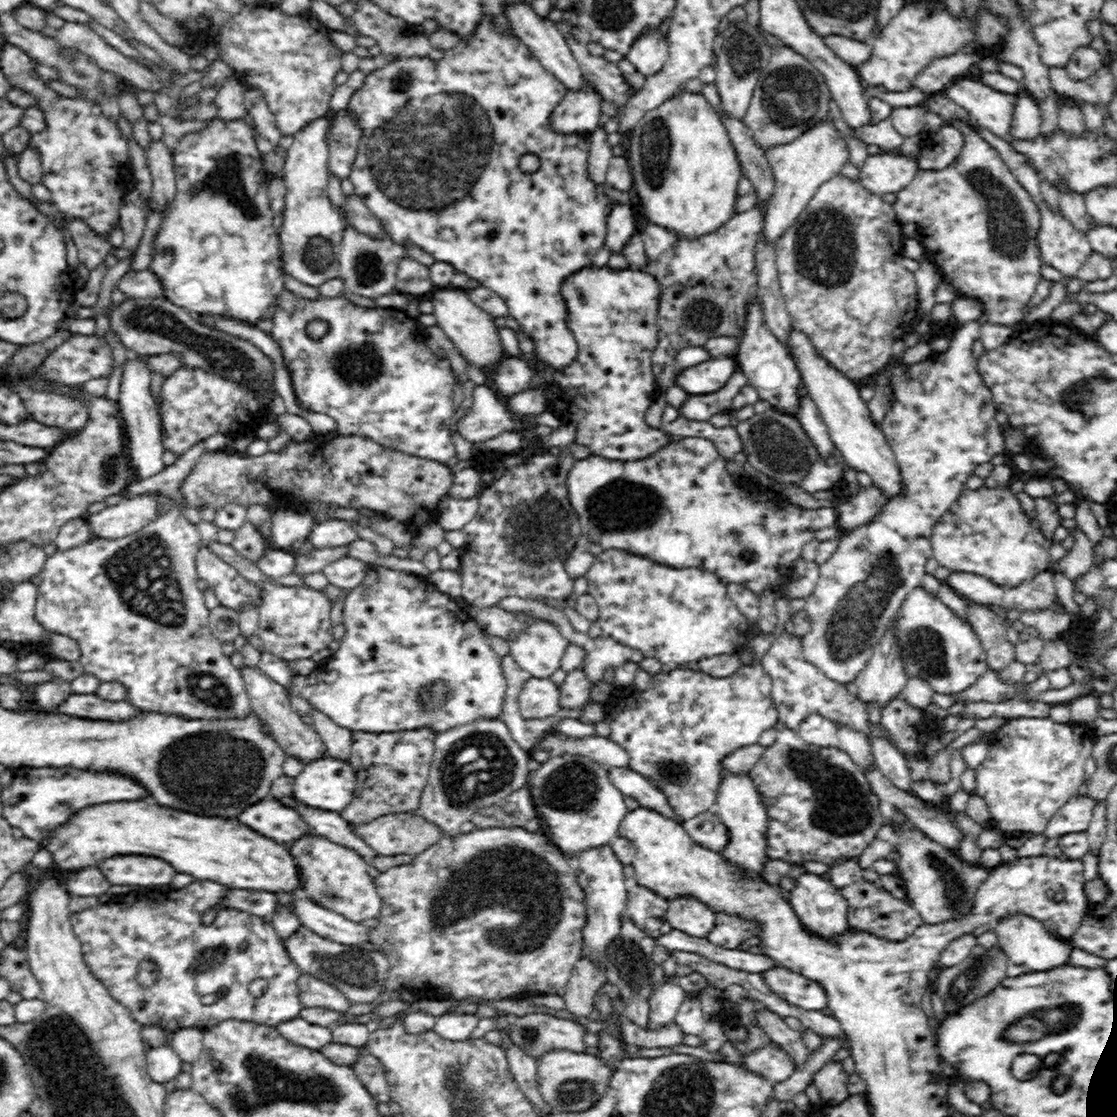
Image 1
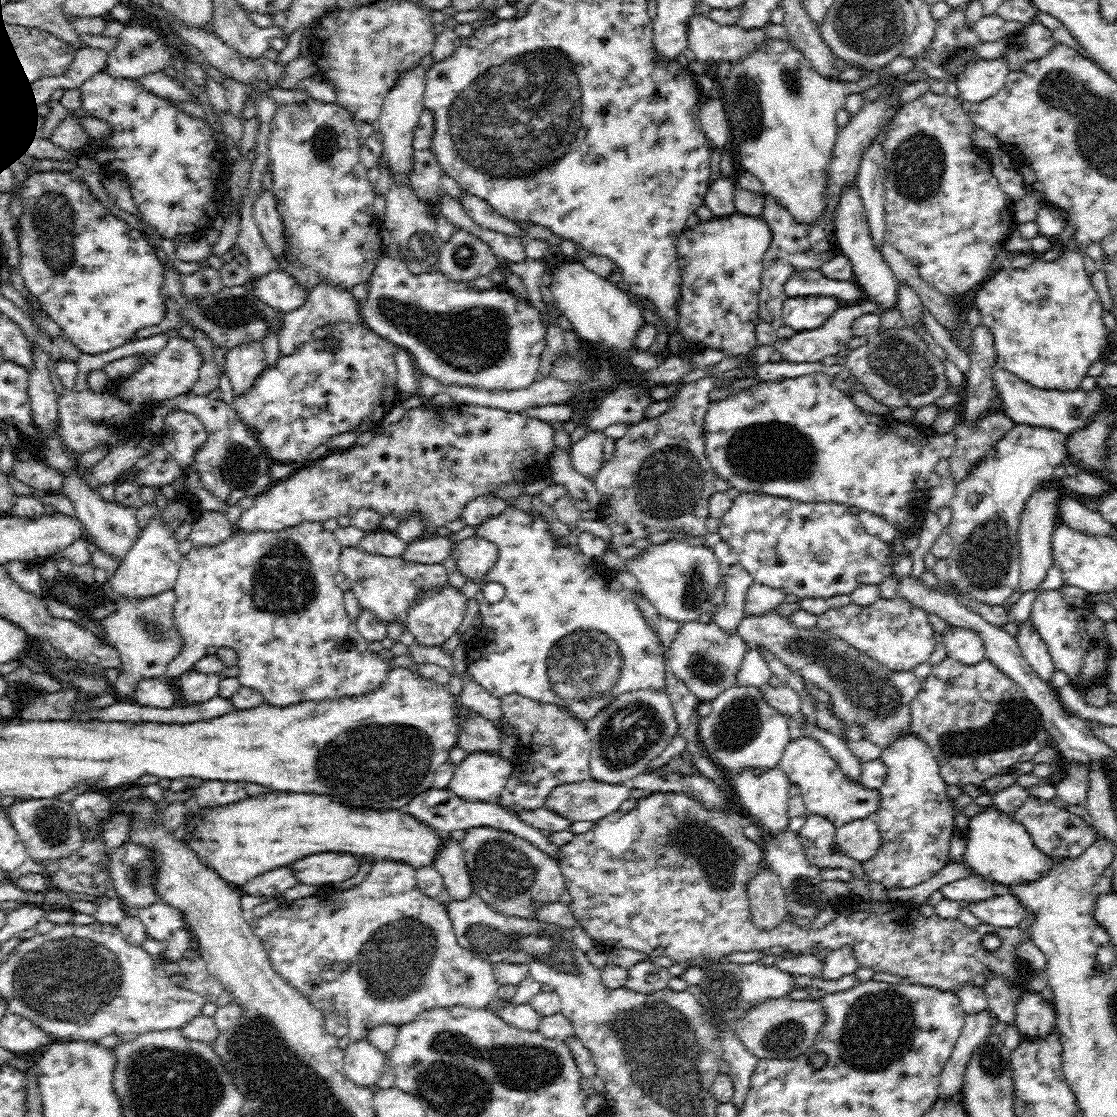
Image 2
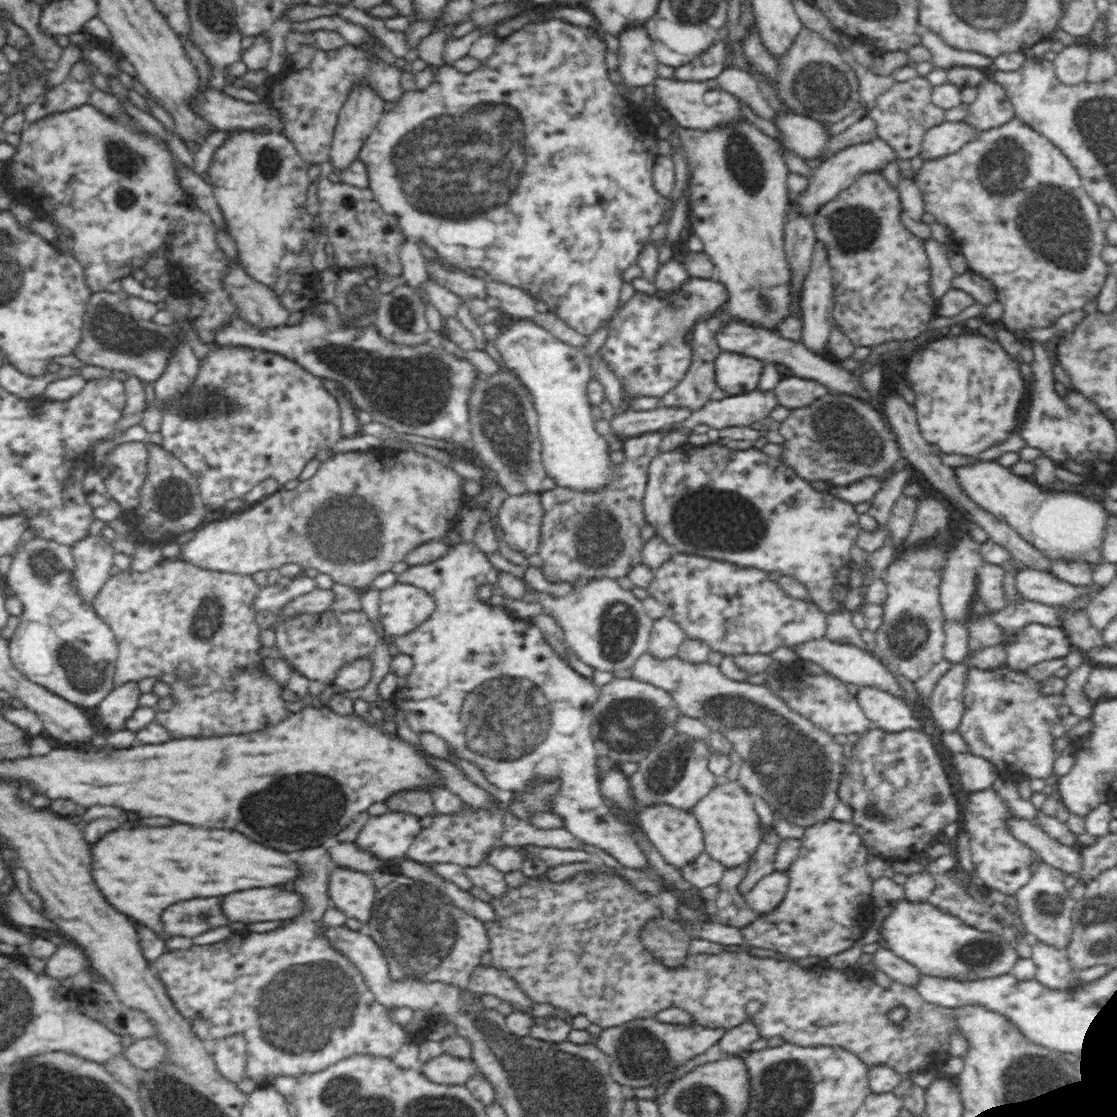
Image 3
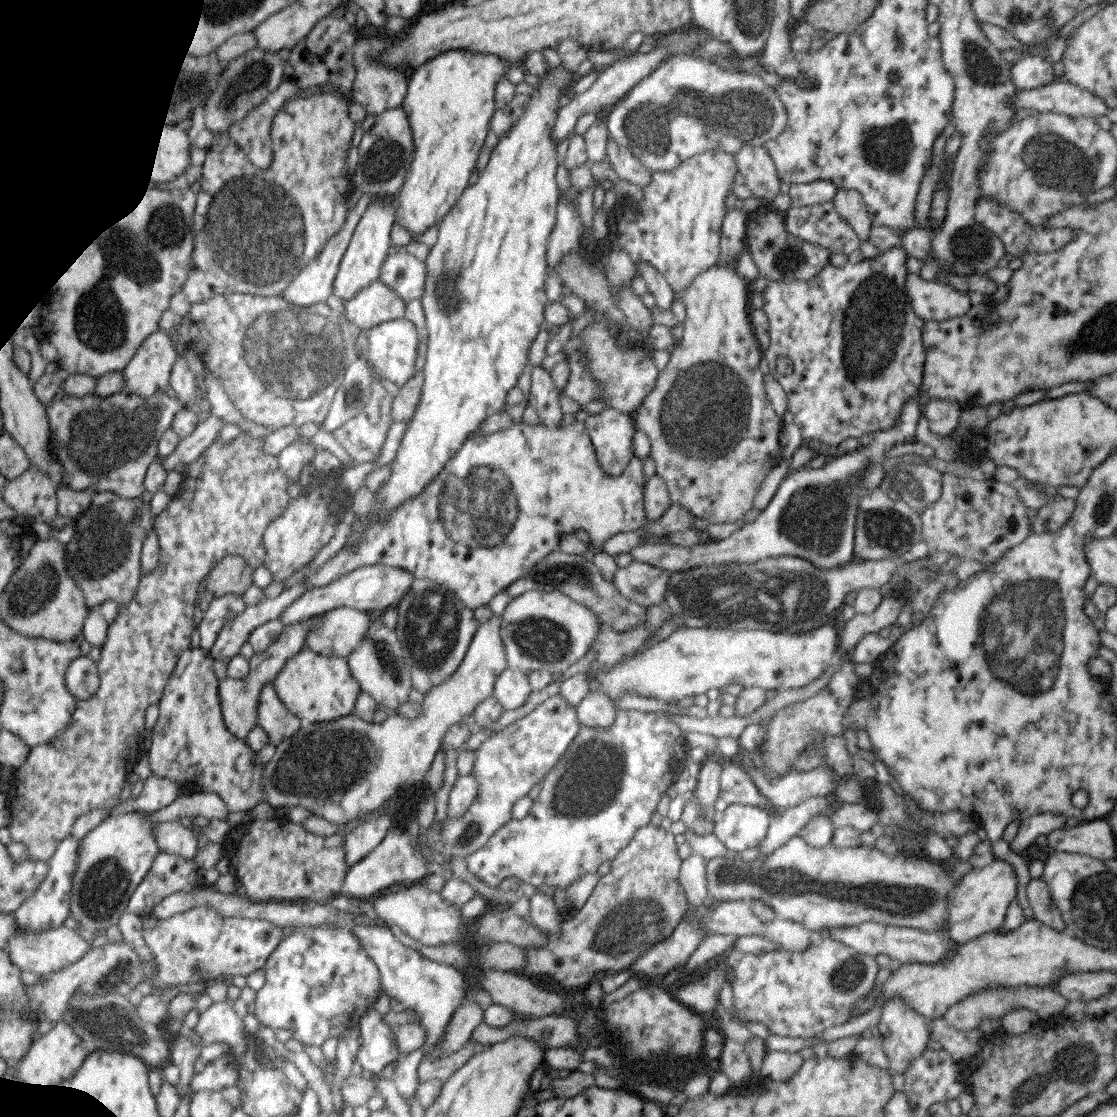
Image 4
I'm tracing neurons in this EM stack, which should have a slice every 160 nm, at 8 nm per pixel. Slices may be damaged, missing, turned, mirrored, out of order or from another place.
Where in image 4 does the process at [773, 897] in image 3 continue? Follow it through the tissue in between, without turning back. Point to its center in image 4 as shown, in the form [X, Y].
[239, 701]

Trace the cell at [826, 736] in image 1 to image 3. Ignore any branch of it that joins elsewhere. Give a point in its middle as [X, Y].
[888, 712]

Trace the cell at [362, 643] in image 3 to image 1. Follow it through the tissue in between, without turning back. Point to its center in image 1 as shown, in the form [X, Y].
[232, 590]

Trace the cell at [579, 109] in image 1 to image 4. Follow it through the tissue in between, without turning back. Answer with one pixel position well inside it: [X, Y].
[1093, 838]

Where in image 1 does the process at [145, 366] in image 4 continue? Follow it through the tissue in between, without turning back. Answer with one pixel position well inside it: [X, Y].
[298, 1031]

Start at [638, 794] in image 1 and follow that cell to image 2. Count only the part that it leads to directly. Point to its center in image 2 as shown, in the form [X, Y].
[851, 764]

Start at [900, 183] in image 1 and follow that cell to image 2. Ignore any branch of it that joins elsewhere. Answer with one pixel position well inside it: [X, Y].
[982, 78]

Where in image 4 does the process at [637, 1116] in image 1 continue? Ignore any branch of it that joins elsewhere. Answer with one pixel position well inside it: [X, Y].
[36, 706]

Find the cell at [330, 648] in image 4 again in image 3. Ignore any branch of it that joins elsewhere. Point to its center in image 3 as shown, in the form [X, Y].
[676, 834]

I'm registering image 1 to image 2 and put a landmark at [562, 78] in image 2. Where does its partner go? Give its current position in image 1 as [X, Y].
[477, 110]

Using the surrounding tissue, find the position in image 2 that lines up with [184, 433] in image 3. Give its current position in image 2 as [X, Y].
[248, 392]

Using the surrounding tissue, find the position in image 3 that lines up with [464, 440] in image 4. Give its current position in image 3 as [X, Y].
[444, 745]

